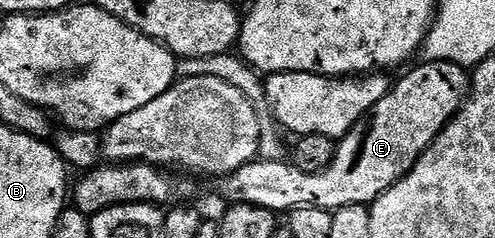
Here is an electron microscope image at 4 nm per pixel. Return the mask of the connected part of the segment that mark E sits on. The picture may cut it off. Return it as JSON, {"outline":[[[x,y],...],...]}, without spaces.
{"outline":[[[450,61],[421,62],[419,66],[413,71],[405,70],[405,75],[389,86],[386,97],[382,97],[382,101],[378,101],[374,109],[367,111],[352,126],[350,133],[346,133],[337,142],[334,161],[330,161],[326,169],[318,173],[302,173],[302,169],[298,169],[291,161],[257,158],[219,180],[220,195],[225,199],[225,204],[258,205],[277,213],[287,213],[299,207],[317,207],[335,213],[346,205],[371,205],[378,196],[386,193],[386,189],[390,189],[402,177],[406,177],[406,173],[410,173],[418,157],[426,153],[426,149],[442,133],[444,126],[452,120],[468,98],[470,75],[465,68]]]}

